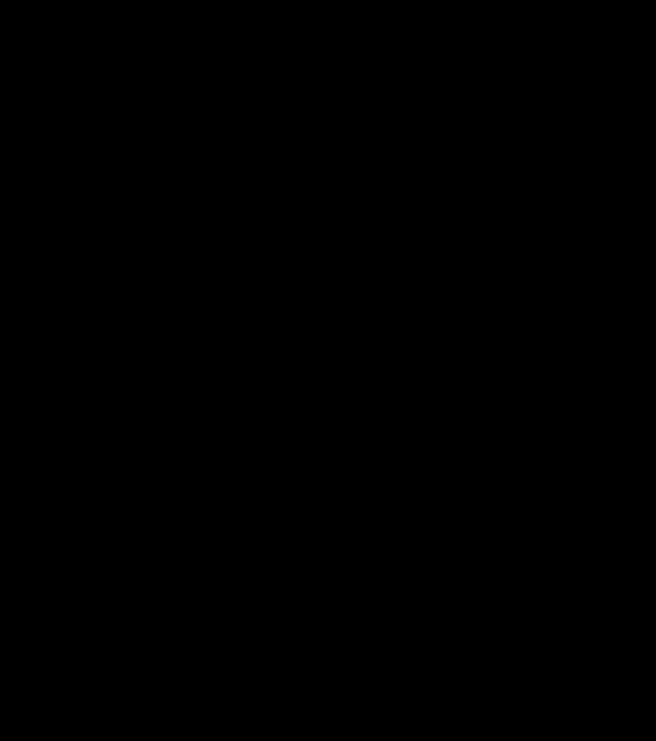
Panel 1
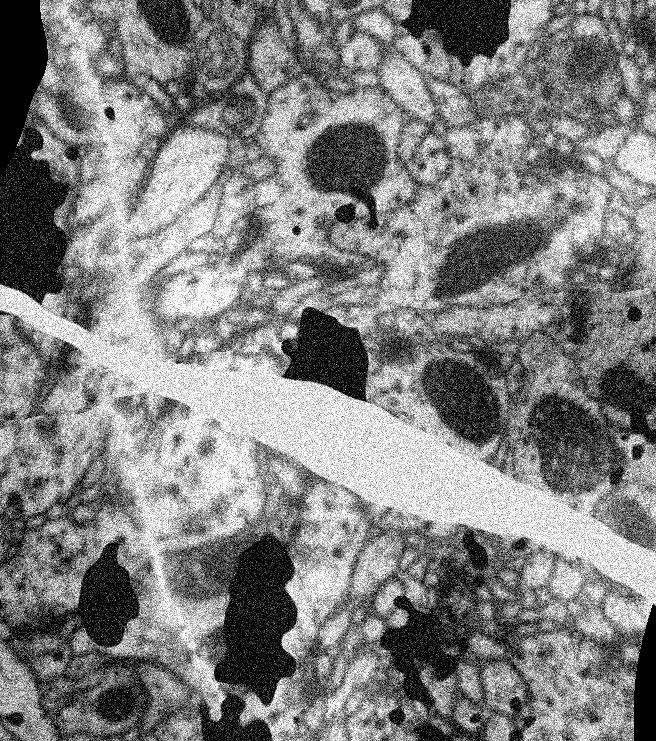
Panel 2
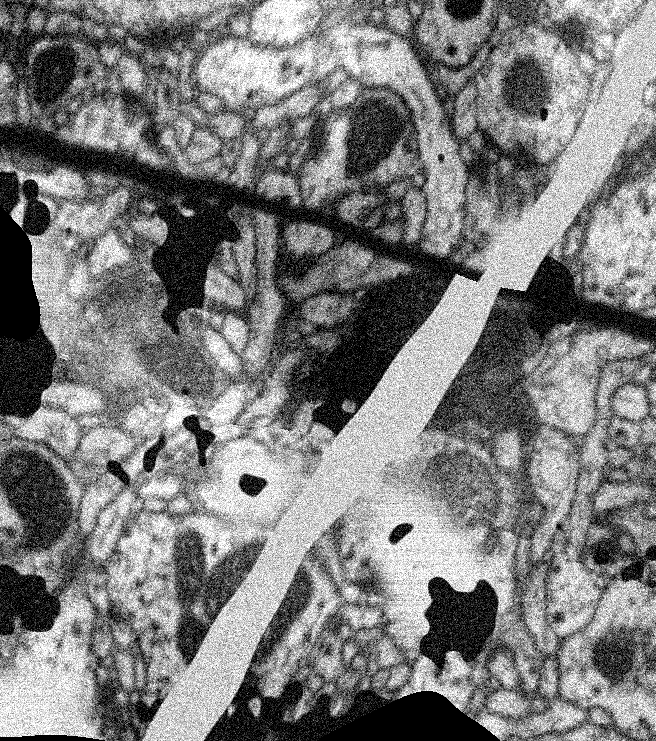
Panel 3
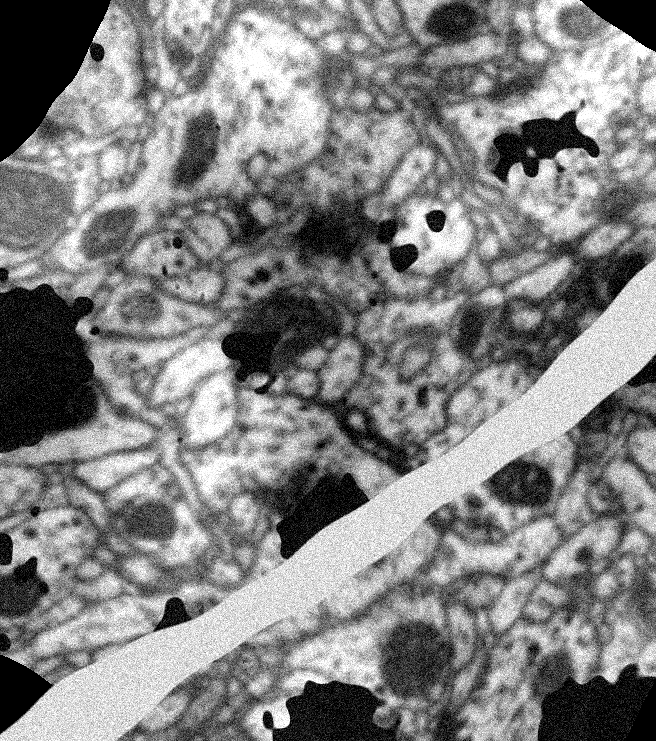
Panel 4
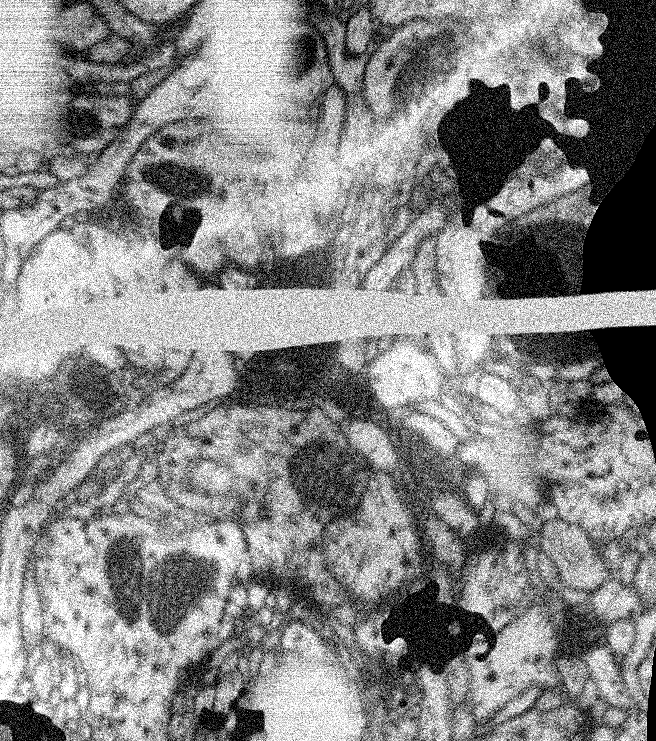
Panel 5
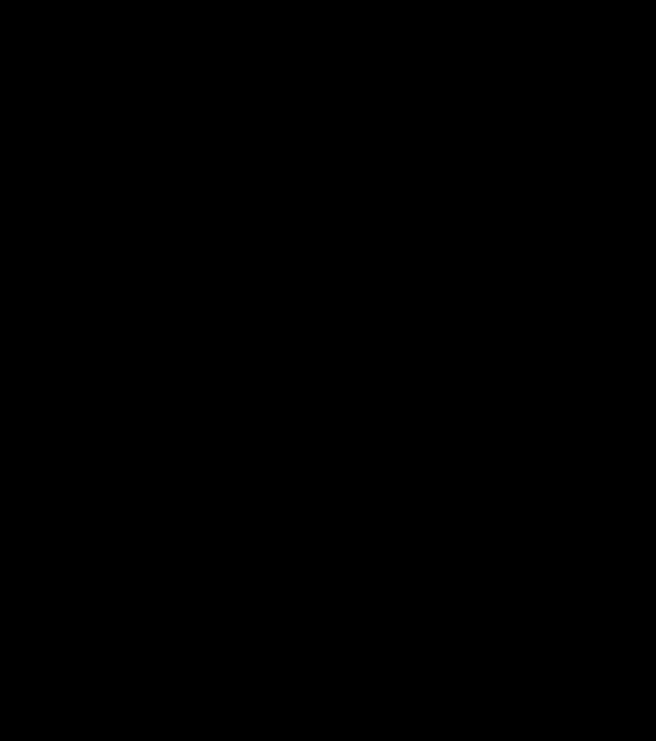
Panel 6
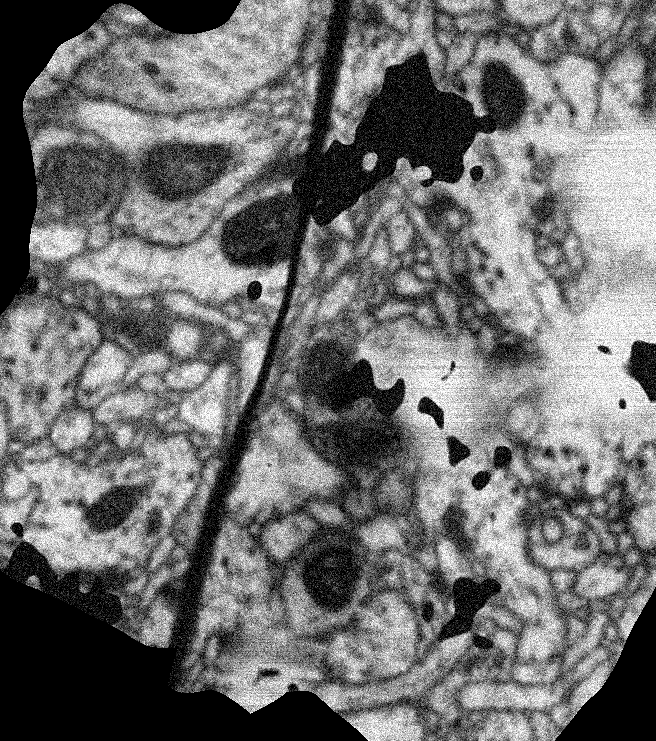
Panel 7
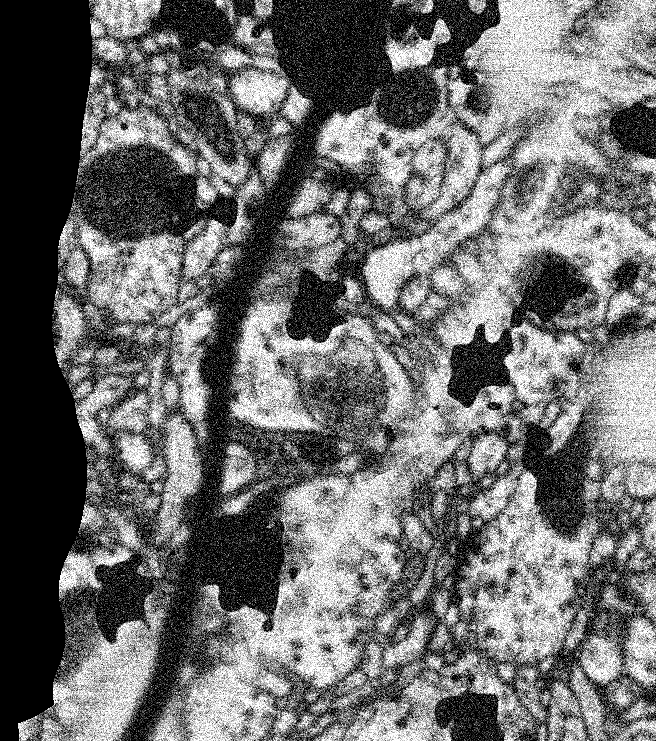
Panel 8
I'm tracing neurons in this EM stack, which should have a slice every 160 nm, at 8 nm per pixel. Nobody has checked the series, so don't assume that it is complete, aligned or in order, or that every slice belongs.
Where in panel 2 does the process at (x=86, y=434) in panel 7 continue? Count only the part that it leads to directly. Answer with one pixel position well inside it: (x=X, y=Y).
(x=499, y=734)

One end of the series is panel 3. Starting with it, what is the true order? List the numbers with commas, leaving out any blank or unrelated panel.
3, 5, 4, 8, 2, 7

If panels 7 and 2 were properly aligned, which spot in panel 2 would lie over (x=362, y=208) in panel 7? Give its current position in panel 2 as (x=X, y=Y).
(x=368, y=323)

